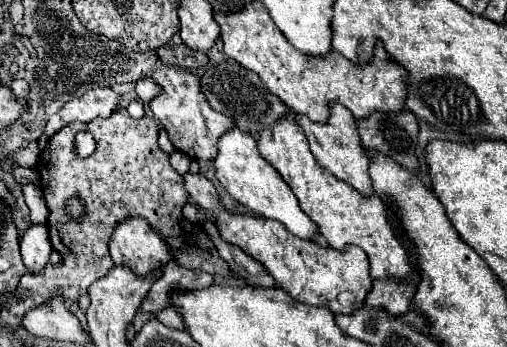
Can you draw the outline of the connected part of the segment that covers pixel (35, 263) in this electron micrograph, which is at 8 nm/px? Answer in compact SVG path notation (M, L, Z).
M31 224L25 234L21 236L21 256L23 264L29 272L39 272L47 262L49 254L53 252L49 230L45 224Z

